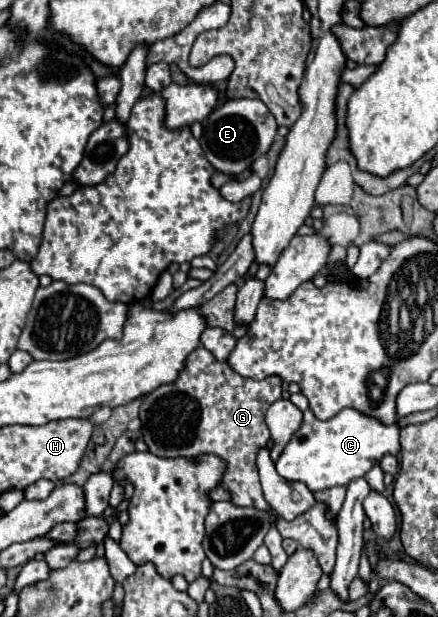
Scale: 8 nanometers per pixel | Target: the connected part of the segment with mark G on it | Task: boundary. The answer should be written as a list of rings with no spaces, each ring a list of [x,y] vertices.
[[[196,347],[186,357],[184,369],[176,381],[156,387],[142,399],[142,439],[148,445],[148,451],[158,457],[186,457],[190,461],[196,461],[204,453],[220,457],[226,463],[220,487],[230,493],[230,501],[236,507],[272,511],[262,495],[256,455],[270,439],[264,413],[276,399],[280,399],[280,385],[282,381],[276,375],[262,381],[242,377],[228,363],[220,363],[212,353]]]

